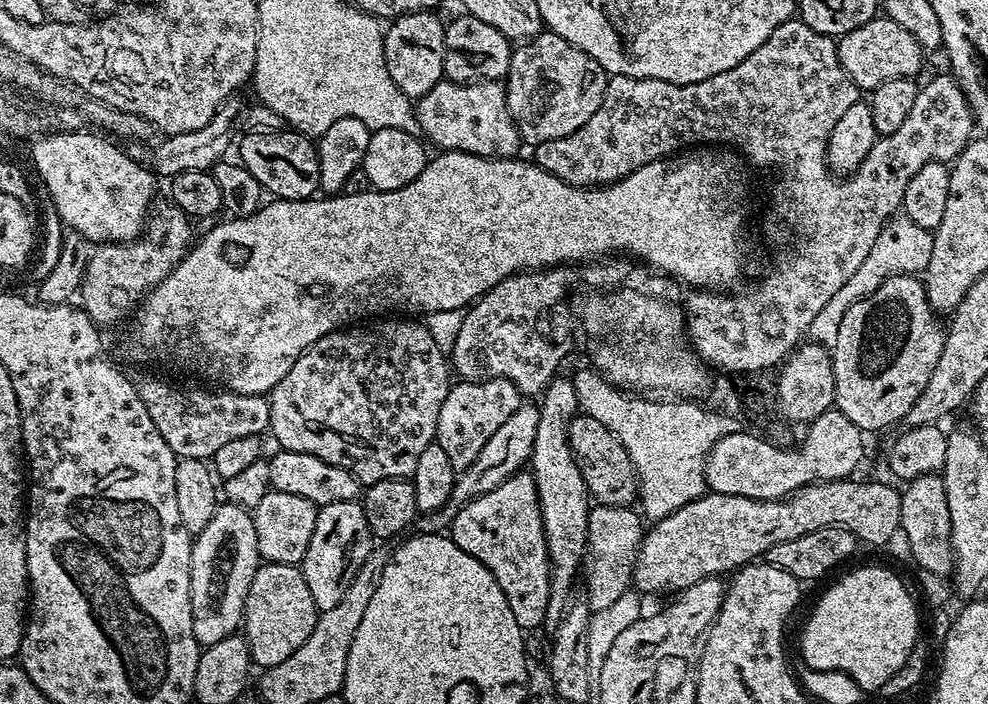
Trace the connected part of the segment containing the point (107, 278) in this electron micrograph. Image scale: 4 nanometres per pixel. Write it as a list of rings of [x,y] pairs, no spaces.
[[[157,203],[151,209],[142,238],[118,244],[102,244],[92,249],[84,280],[78,293],[79,303],[98,326],[116,324],[135,313],[141,300],[162,278],[174,271],[194,243],[193,221],[177,204]]]

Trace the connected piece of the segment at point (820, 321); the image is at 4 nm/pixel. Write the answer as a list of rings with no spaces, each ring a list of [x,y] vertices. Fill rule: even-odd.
[[[907,218],[889,220],[882,234],[878,234],[870,254],[866,254],[862,266],[858,266],[858,270],[854,270],[853,276],[847,280],[846,286],[842,286],[842,290],[838,290],[838,294],[834,294],[834,298],[830,298],[826,306],[822,306],[818,318],[814,318],[814,322],[808,327],[807,335],[817,344],[831,346],[838,338],[838,326],[842,326],[846,310],[850,310],[854,302],[874,294],[874,290],[878,290],[878,286],[882,286],[882,282],[886,282],[890,275],[910,276],[923,273],[930,266],[930,254],[933,250],[934,238],[929,229],[918,226],[918,222]]]

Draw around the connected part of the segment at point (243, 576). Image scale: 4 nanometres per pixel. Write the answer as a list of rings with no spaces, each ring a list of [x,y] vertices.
[[[221,503],[214,518],[210,518],[206,530],[195,533],[192,542],[192,565],[190,566],[190,594],[192,595],[192,621],[194,638],[202,646],[222,642],[222,638],[237,635],[244,619],[246,594],[250,594],[250,582],[262,561],[258,554],[258,534],[254,534],[254,522],[249,509],[236,504]]]

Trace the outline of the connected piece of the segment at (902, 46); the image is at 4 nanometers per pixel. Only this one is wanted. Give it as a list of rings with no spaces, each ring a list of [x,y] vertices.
[[[883,14],[866,22],[866,26],[858,26],[858,30],[850,30],[850,34],[839,37],[836,49],[842,70],[846,70],[848,77],[861,90],[882,86],[882,82],[890,82],[890,78],[919,77],[925,56],[913,35]]]

